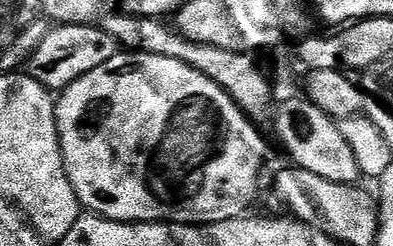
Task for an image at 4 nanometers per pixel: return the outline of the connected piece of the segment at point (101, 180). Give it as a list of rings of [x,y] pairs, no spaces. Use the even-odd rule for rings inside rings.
[[[127,51],[114,55],[101,69],[93,69],[93,73],[85,73],[73,85],[69,85],[58,96],[55,105],[55,120],[59,144],[63,154],[65,173],[73,185],[73,193],[77,193],[80,208],[102,219],[112,219],[118,223],[228,223],[231,219],[241,219],[255,203],[255,194],[259,191],[259,174],[263,171],[263,162],[267,159],[267,143],[258,126],[248,119],[245,112],[238,107],[221,89],[221,85],[213,85],[209,77],[197,73],[189,65],[181,61],[173,61],[173,57],[157,57],[140,51]]]

